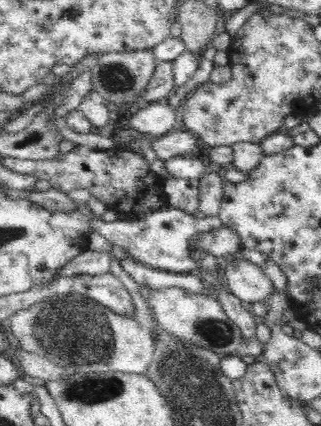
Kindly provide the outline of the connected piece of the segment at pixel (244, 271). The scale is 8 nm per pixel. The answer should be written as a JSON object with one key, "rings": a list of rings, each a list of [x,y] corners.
{"rings":[[[235,259],[227,266],[224,273],[231,292],[242,302],[267,301],[275,294],[275,286],[271,278],[253,262]]]}

